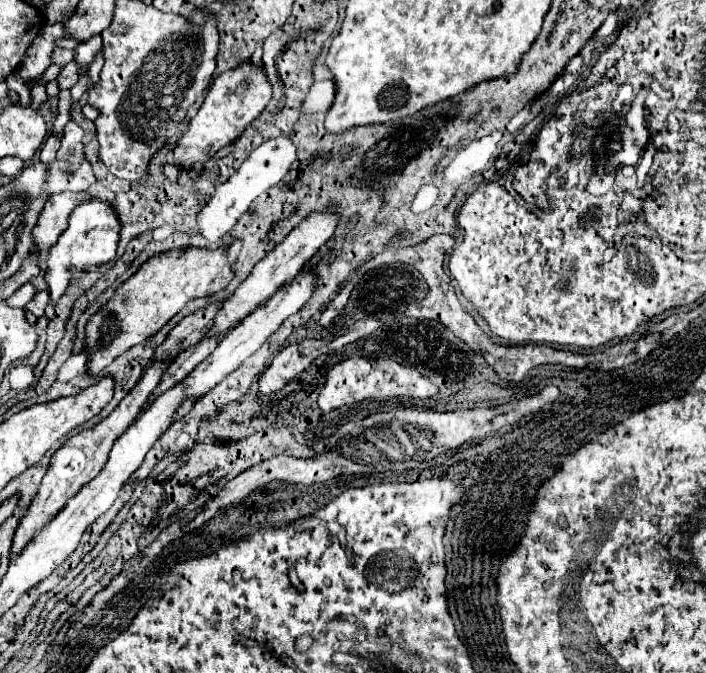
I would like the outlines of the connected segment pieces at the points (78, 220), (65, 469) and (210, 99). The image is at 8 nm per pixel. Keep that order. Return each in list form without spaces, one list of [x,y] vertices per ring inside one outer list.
[[[89,198],[81,202],[69,216],[69,228],[59,236],[57,244],[51,248],[51,254],[47,258],[47,284],[51,292],[51,300],[57,302],[61,294],[65,292],[71,272],[67,266],[79,266],[81,270],[87,270],[89,266],[101,266],[115,258],[117,242],[119,242],[121,222],[115,212],[115,208],[107,202],[101,202],[97,198]]]
[[[163,362],[163,364],[151,364],[141,380],[135,384],[135,388],[121,400],[121,404],[105,418],[101,420],[97,426],[93,426],[91,430],[85,430],[77,436],[71,436],[65,440],[65,444],[53,454],[51,458],[51,466],[47,470],[47,474],[43,476],[41,480],[41,486],[39,486],[39,492],[35,494],[31,506],[27,508],[27,514],[21,518],[21,524],[15,532],[15,538],[13,538],[13,548],[11,552],[13,554],[19,554],[35,536],[37,532],[41,532],[41,528],[45,528],[45,524],[49,524],[53,520],[53,516],[65,508],[65,504],[69,502],[71,496],[75,496],[83,484],[87,484],[91,478],[95,478],[99,472],[101,472],[101,466],[105,464],[109,452],[111,452],[111,446],[113,442],[121,436],[121,432],[125,432],[125,428],[129,428],[129,424],[139,416],[139,410],[141,406],[145,404],[147,396],[153,392],[153,388],[159,384],[163,372],[169,368],[169,362]]]
[[[243,62],[239,68],[223,72],[211,82],[203,106],[199,108],[195,118],[189,120],[189,130],[177,140],[177,146],[173,150],[173,164],[183,170],[195,172],[197,164],[205,164],[223,146],[237,140],[241,132],[245,132],[247,126],[259,118],[269,100],[271,100],[271,84],[263,68],[255,70],[249,62]]]

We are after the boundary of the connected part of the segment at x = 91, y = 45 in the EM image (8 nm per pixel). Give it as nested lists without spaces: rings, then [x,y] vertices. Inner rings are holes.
[[[97,34],[97,36],[89,38],[85,44],[77,46],[75,60],[77,60],[79,68],[83,68],[83,66],[89,66],[89,64],[93,62],[93,58],[95,58],[95,54],[97,54],[99,50],[101,50],[101,34]]]

